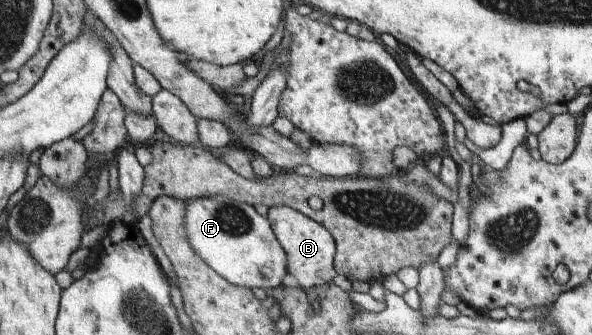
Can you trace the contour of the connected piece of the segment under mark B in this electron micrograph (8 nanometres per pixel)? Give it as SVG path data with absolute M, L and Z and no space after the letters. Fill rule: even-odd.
M287 206L271 207L268 218L272 225L273 233L287 253L287 273L295 276L302 288L319 289L324 284L340 281L335 267L336 239L317 221L311 217L297 214L297 210Z

